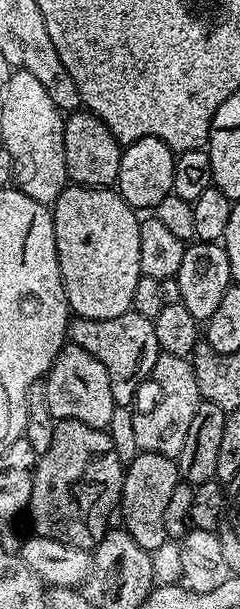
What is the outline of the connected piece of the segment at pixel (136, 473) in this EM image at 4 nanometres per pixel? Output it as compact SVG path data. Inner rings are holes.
M139 451L133 460L127 461L118 516L120 512L121 518L124 519L122 528L142 550L153 553L170 540L166 534L166 506L170 503L170 494L174 494L179 483L180 469L173 457Z

